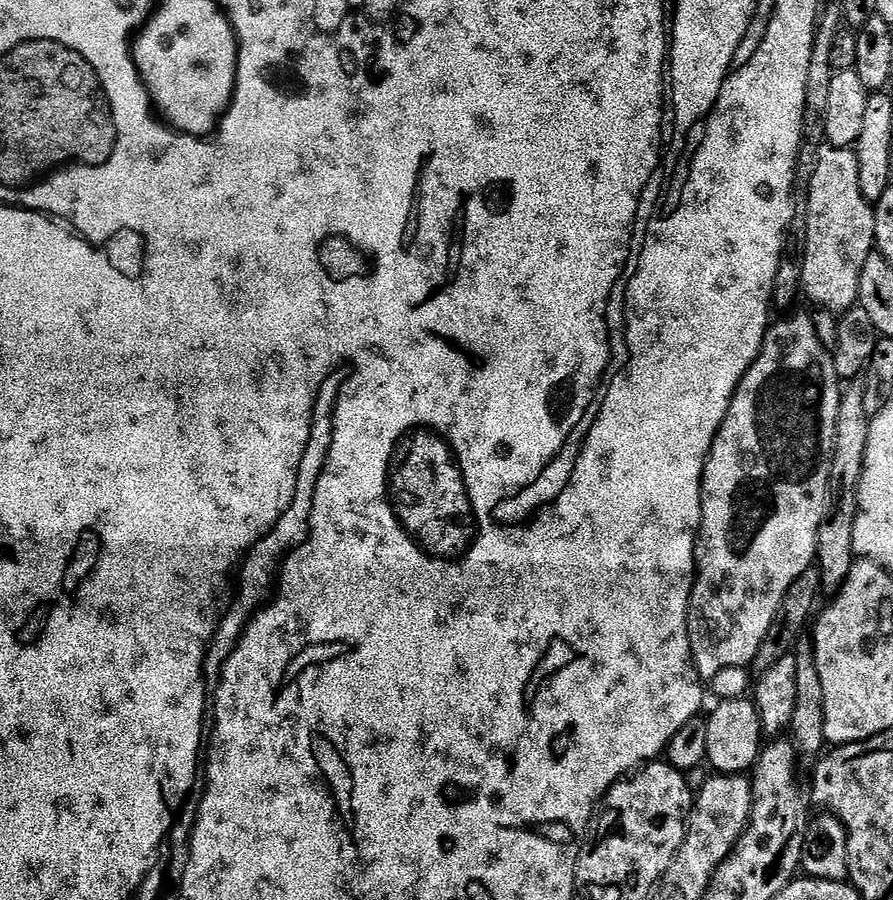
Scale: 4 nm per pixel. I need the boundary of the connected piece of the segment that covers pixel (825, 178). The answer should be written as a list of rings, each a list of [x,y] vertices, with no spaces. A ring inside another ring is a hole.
[[[825,142],[816,153],[814,178],[808,187],[808,225],[802,266],[803,295],[813,300],[817,309],[843,314],[857,307],[860,279],[866,258],[876,247],[874,204],[862,194],[858,182],[858,158],[852,148],[834,148]]]

